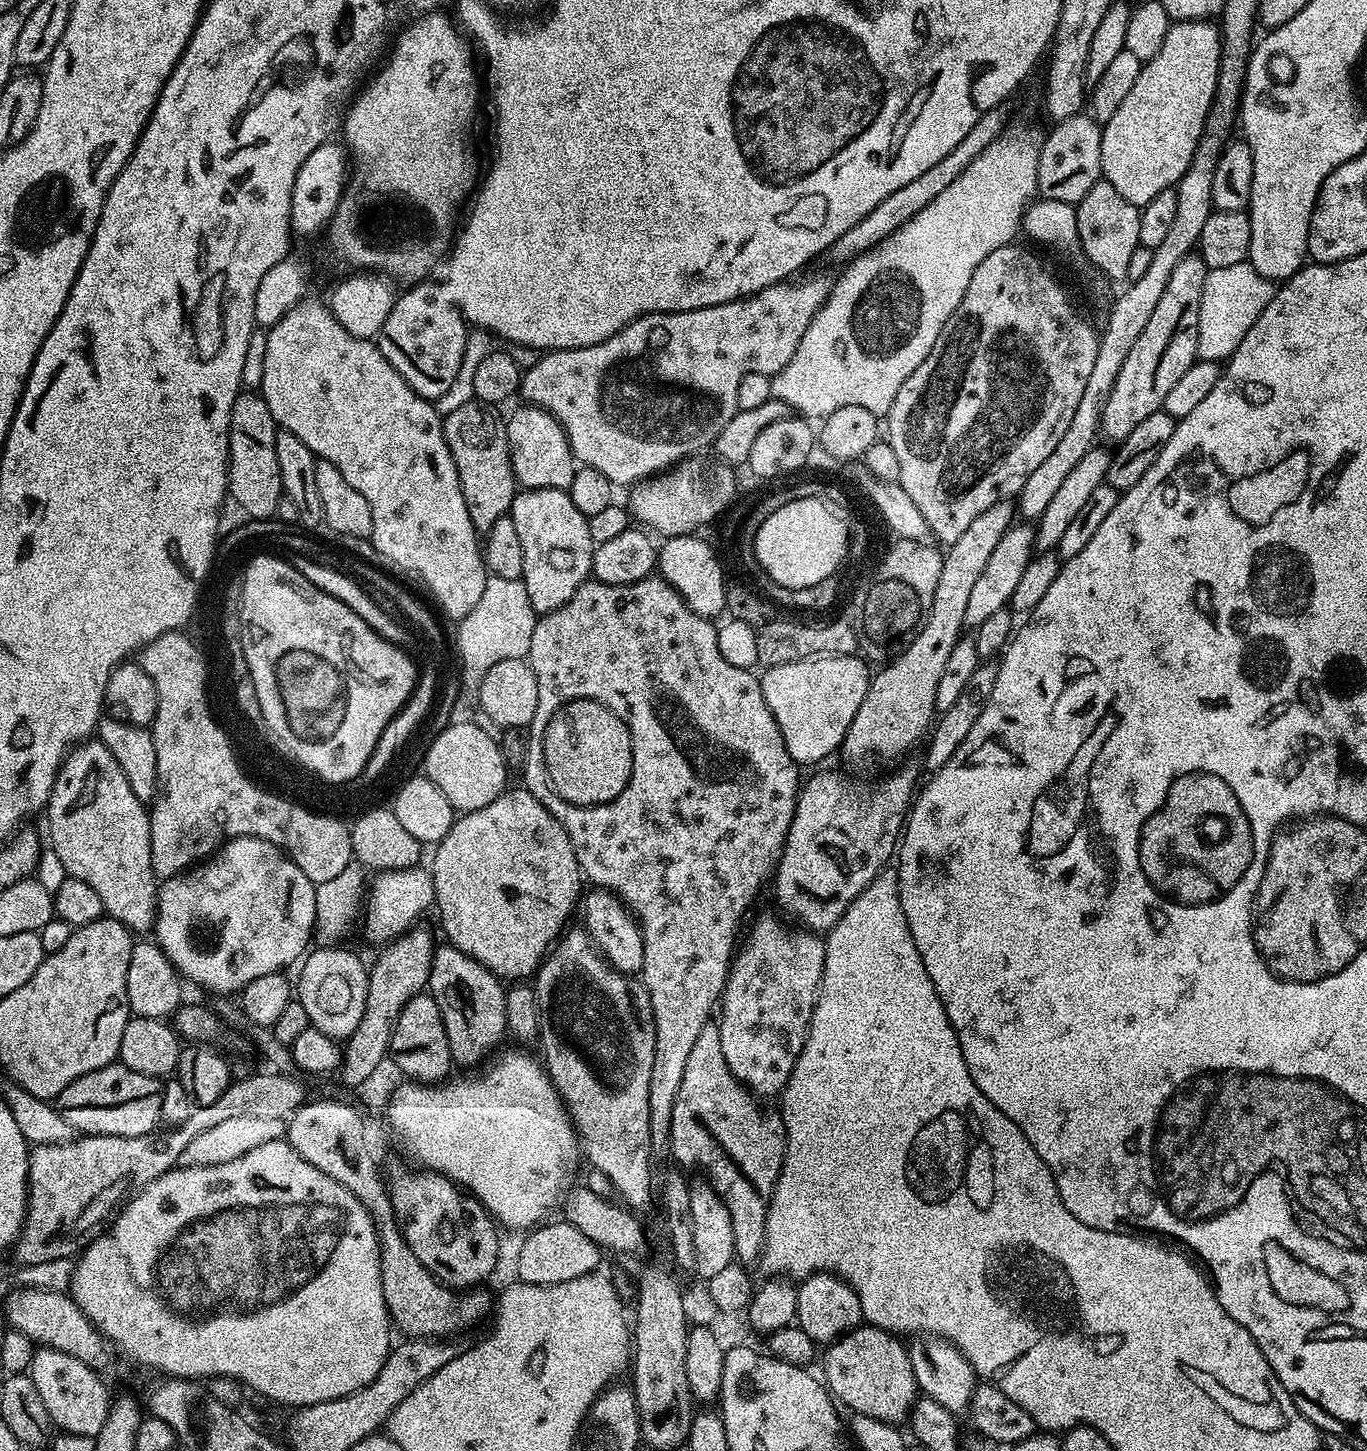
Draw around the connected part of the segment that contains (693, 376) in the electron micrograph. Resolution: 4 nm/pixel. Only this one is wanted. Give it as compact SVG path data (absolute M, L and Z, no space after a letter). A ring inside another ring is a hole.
M808 276L805 280L795 280L771 284L768 288L763 288L756 293L755 296L731 300L718 306L695 308L689 312L651 312L638 317L637 320L631 320L626 327L618 330L618 334L614 334L594 346L545 351L541 355L544 357L534 361L529 368L527 365L526 371L521 375L519 399L524 399L521 401L525 405L543 408L562 425L570 450L583 467L598 470L598 474L606 474L606 478L614 486L638 484L677 465L685 458L695 457L699 448L704 448L707 444L709 447L715 442L718 434L726 426L726 422L730 422L730 418L734 418L734 414L738 410L738 382L742 382L742 378L746 378L746 374L753 372L773 377L785 368L790 362L790 358L794 358L794 350L798 350L798 342L802 342L802 334L806 334L806 326L810 326L814 314L818 314L818 310L832 293L833 286L833 281L827 280L824 276Z

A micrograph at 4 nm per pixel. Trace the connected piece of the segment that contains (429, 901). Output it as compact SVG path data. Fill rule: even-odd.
M409 866L407 868L393 868L390 872L381 872L375 877L376 881L371 881L366 892L366 911L362 916L362 928L376 946L384 946L396 939L396 937L407 932L409 928L417 923L416 920L427 908L431 909L434 904L432 895L432 874L427 867Z

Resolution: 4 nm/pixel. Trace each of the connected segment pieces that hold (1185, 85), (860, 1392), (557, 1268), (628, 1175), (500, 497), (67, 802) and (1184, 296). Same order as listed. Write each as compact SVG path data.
M1182 20L1173 22L1170 30L1166 34L1166 42L1162 42L1162 50L1158 50L1158 54L1154 58L1143 61L1138 79L1134 82L1133 88L1130 89L1129 96L1122 101L1122 106L1118 106L1114 118L1110 118L1110 122L1102 125L1102 166L1100 170L1103 179L1108 180L1110 186L1114 186L1114 190L1118 190L1118 194L1122 194L1122 198L1126 198L1126 202L1143 206L1146 202L1150 202L1150 198L1155 198L1157 194L1162 194L1162 190L1179 184L1182 174L1186 174L1186 170L1194 158L1194 150L1200 141L1200 135L1204 133L1204 123L1206 122L1208 111L1212 105L1212 99L1216 93L1219 65L1220 29L1215 23L1206 20Z
M867 1322L861 1323L859 1328L853 1328L845 1336L839 1336L837 1340L833 1340L822 1352L822 1360L824 1356L822 1380L829 1393L841 1405L844 1403L846 1407L850 1408L851 1413L859 1416L878 1418L882 1422L895 1425L907 1421L908 1413L912 1411L912 1406L918 1399L918 1389L916 1375L908 1357L908 1349L905 1341L900 1340L903 1339L899 1335L876 1328Z
M565 1220L534 1228L520 1246L516 1256L517 1279L530 1285L554 1285L599 1269L602 1250L583 1234L582 1230Z
M575 926L569 927L567 931L561 935L560 939L552 945L547 956L544 957L544 961L537 968L534 977L534 987L536 989L536 997L538 998L538 1010L540 1011L540 1035L538 1037L538 1045L544 1051L544 1056L542 1055L542 1063L547 1071L548 1077L552 1080L552 1085L556 1087L556 1092L560 1095L560 1101L564 1103L564 1107L568 1109L568 1117L572 1120L572 1126L576 1129L576 1134L580 1142L580 1147L582 1149L582 1156L585 1161L589 1160L589 1165L592 1168L597 1168L602 1170L602 1174L606 1174L606 1178L610 1178L612 1183L613 1193L618 1197L621 1196L623 1203L627 1205L629 1209L637 1210L636 1208L644 1208L648 1203L651 1202L652 1198L654 1200L654 1192L652 1196L652 1163L654 1163L654 1157L652 1155L652 1147L650 1146L650 1066L654 1066L654 1038L656 1037L656 1027L654 1026L654 1014L652 1013L652 1007L650 1006L650 994L644 989L643 983L639 979L633 978L627 972L620 972L617 968L612 967L611 964L605 960L604 955L601 954L599 948L592 943L591 936L588 935L587 931L583 927Z
M473 398L466 406L447 413L443 417L444 437L458 470L458 482L462 486L462 498L466 498L466 510L470 510L470 522L478 530L487 530L498 522L498 518L512 511L512 499L516 497L518 485L512 469L508 425L505 417L500 417L501 409L484 404Z
M97 738L75 745L65 756L46 805L51 851L62 858L62 866L69 876L86 882L86 886L98 894L105 913L111 919L122 922L133 934L151 933L156 923L158 878L152 872L149 815L146 804L130 788L114 754Z
M1189 254L1174 266L1174 274L1170 274L1170 282L1166 282L1166 291L1162 294L1158 307L1152 311L1138 342L1130 354L1126 354L1126 362L1122 362L1122 370L1118 370L1118 378L1114 378L1114 386L1104 400L1104 410L1100 414L1100 432L1111 442L1119 442L1150 414L1161 411L1166 394L1190 370L1198 357L1198 310L1202 306L1202 286L1206 282L1208 267L1199 254Z

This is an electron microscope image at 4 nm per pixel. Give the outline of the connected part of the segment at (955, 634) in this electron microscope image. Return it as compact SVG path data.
M1003 500L990 510L978 514L974 522L966 529L966 534L958 537L958 542L947 545L943 553L942 574L938 574L938 587L934 589L934 603L930 605L930 614L918 630L914 642L906 650L892 657L883 665L880 673L868 681L866 698L846 730L842 753L848 764L856 768L866 768L874 760L896 760L904 756L916 743L925 739L926 733L933 727L936 711L938 681L942 678L942 669L954 646L962 639L966 625L966 605L970 593L982 570L990 558L994 546L1002 539L1002 534L1014 523L1014 504L1012 500Z

